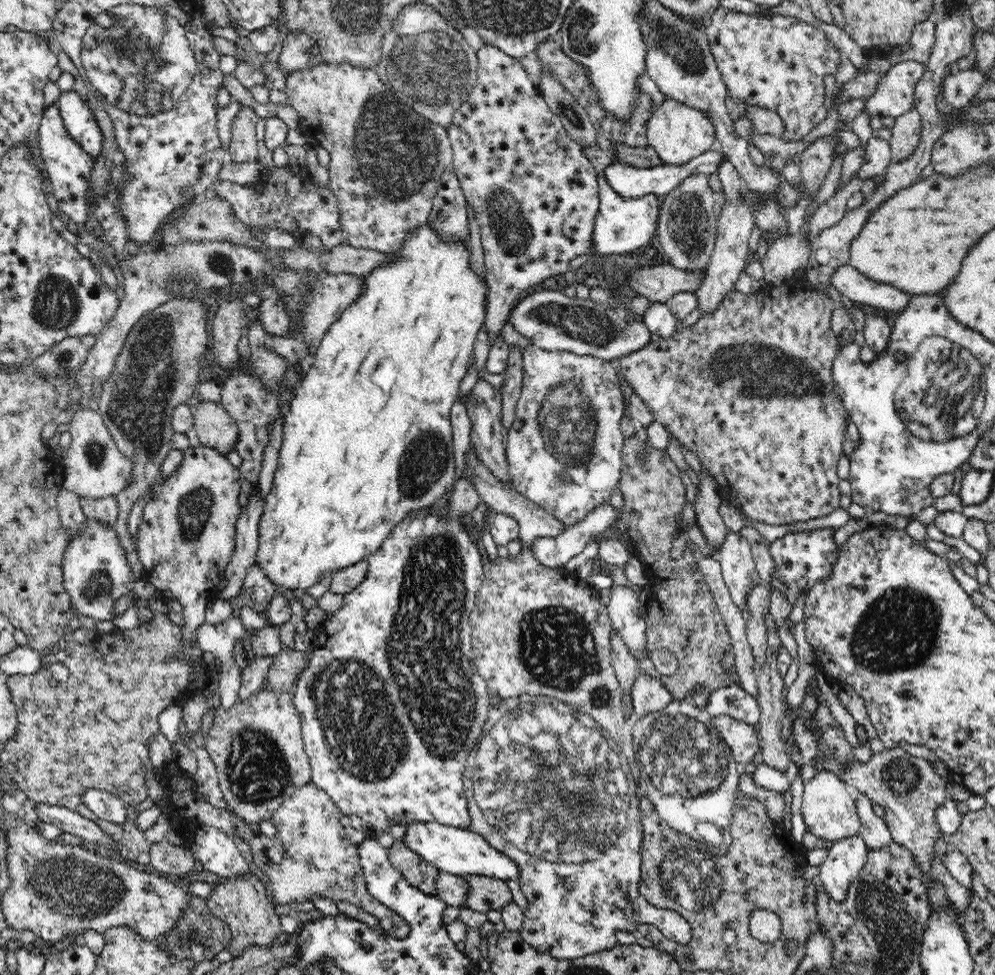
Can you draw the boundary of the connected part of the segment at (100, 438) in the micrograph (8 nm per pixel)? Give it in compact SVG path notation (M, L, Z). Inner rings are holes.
M86 403L83 409L73 414L73 420L69 424L72 442L61 462L63 488L85 500L95 501L107 496L116 496L131 483L132 461L120 452L107 426L103 423L103 418L92 411Z

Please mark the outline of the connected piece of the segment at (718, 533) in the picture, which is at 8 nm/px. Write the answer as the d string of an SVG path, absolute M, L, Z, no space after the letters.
M705 470L704 473L705 477L700 478L701 491L696 497L695 514L697 514L697 524L702 528L706 540L718 549L730 530L718 511L718 504L722 499L718 483L710 473Z

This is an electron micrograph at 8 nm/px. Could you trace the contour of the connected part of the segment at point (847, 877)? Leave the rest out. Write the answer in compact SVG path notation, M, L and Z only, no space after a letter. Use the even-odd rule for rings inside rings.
M860 835L839 840L828 849L827 857L818 866L818 876L826 894L836 903L842 902L867 859L868 847Z

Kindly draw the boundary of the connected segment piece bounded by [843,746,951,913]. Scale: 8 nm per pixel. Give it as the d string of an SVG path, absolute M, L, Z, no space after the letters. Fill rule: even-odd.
M901 746L885 749L879 754L872 754L866 764L856 762L845 770L843 780L852 784L856 790L864 793L870 801L880 804L885 811L885 821L893 842L912 853L914 861L920 865L922 879L926 886L926 895L931 913L947 913L951 911L951 903L946 896L944 886L932 876L931 868L936 854L936 843L945 838L936 821L938 808L950 798L949 786L936 771L935 766L922 757L911 755Z

